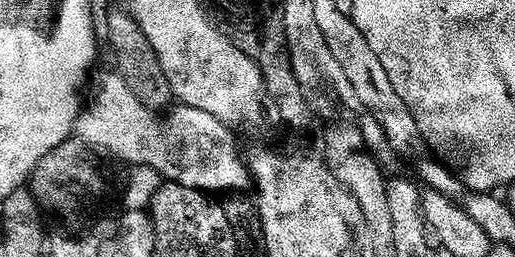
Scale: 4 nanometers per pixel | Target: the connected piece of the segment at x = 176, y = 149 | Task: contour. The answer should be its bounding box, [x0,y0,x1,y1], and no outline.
[73,70,251,194]

